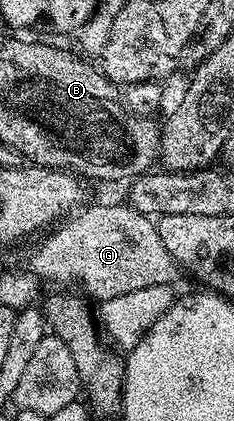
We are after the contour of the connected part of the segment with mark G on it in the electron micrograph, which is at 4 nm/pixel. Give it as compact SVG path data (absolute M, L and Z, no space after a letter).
M128 204L86 206L84 205L78 212L72 213L65 221L56 225L52 229L56 230L32 252L29 270L36 279L44 278L47 282L56 282L59 285L56 287L59 288L80 286L75 288L82 291L88 299L95 298L96 303L113 300L113 296L125 296L125 292L137 292L137 288L170 287L171 282L178 280L181 267L175 263L173 256L169 256L165 244L161 244L158 225L150 217Z

